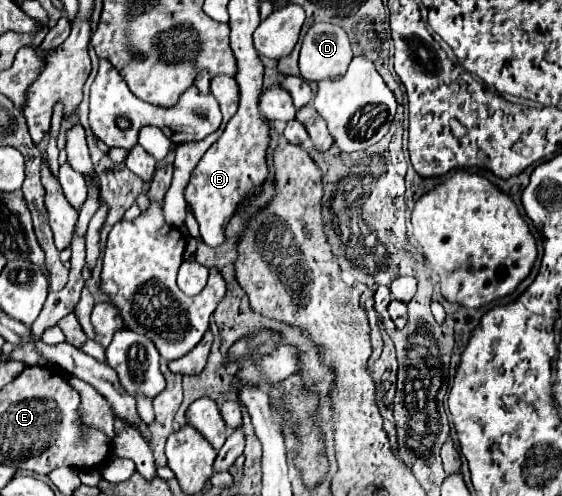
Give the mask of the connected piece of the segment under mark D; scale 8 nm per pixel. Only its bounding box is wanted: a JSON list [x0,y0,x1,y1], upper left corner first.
[299,24,353,80]

